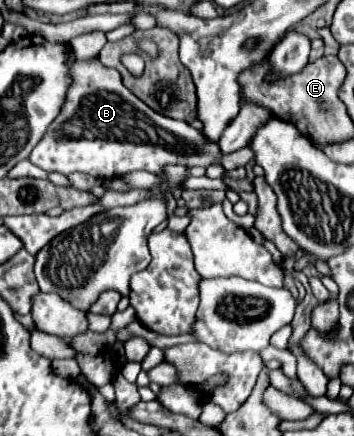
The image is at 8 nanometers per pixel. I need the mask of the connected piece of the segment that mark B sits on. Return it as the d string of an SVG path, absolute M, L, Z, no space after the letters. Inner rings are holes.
M90 58L84 62L76 62L72 68L72 86L68 90L66 106L62 108L62 114L50 124L50 130L46 132L46 138L32 150L30 162L44 168L46 172L86 172L94 178L118 178L124 174L130 174L134 170L146 170L152 174L160 174L166 164L182 164L186 168L202 166L208 168L212 164L220 164L224 172L234 170L238 166L246 166L252 158L254 152L252 148L242 148L232 154L222 154L220 146L212 140L208 140L202 130L192 128L190 124L174 118L166 118L154 110L150 110L140 98L136 98L124 84L114 68L106 68L98 58Z

